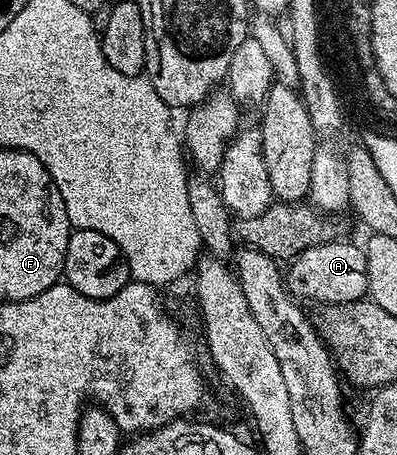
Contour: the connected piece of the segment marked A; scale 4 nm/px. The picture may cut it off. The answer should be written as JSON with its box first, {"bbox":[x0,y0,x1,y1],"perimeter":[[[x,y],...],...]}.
{"bbox":[285,240,368,306],"perimeter":[[[332,240],[301,252],[291,263],[291,271],[285,274],[290,289],[300,299],[337,306],[340,302],[358,302],[368,297],[367,252],[355,242]]]}

